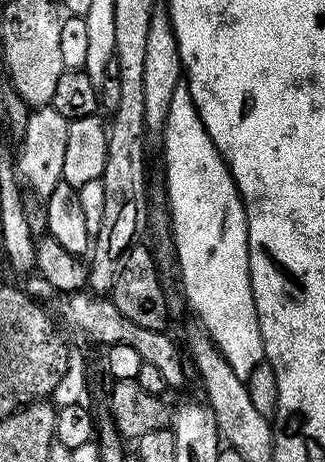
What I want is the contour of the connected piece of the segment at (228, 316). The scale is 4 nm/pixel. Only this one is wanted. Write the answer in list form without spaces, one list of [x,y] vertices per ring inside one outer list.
[[[181,84],[170,100],[170,112],[162,131],[164,137],[164,182],[168,185],[168,210],[172,213],[172,242],[176,245],[176,262],[184,281],[184,294],[201,322],[203,333],[212,339],[226,356],[226,364],[245,380],[258,363],[265,361],[262,332],[250,284],[250,252],[248,251],[248,221],[244,201],[240,198],[232,174],[218,152],[214,140],[206,132],[199,112],[192,102],[187,85]]]

